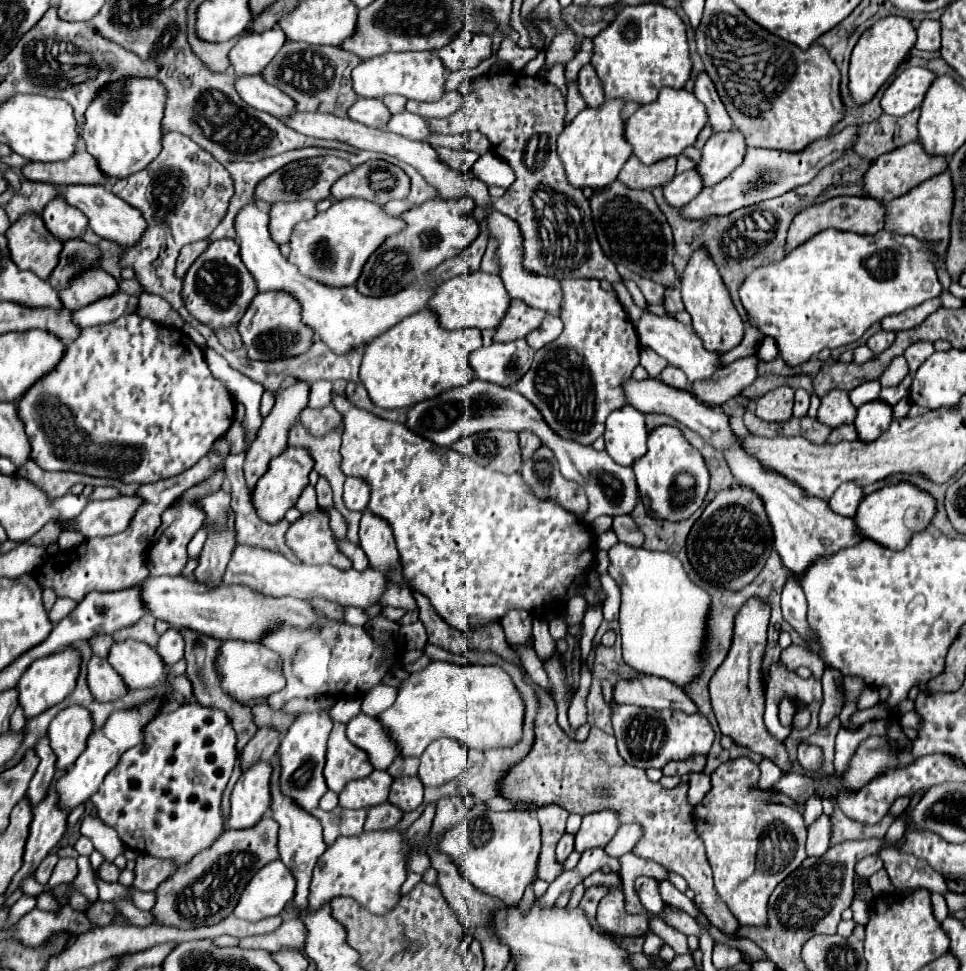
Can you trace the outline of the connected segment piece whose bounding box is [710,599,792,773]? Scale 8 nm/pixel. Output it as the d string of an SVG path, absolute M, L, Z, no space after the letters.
M750 599L740 609L734 623L734 641L732 641L730 653L710 681L710 697L712 697L712 709L714 709L722 735L732 737L736 745L762 755L762 759L768 759L780 765L782 773L790 773L792 761L788 757L784 743L766 731L764 719L762 719L764 701L766 701L766 689L762 683L762 657L766 647L768 621L770 621L770 609L760 599Z

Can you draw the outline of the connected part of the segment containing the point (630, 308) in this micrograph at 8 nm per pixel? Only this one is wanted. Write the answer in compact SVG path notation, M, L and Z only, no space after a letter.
M614 283L613 289L617 293L618 298L632 322L637 321L642 316L642 310L635 305L629 291L622 283Z

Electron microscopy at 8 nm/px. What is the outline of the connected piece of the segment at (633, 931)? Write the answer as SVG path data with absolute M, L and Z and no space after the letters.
M594 871L584 879L584 887L608 885L610 893L598 905L598 925L614 937L640 937L648 931L648 915L628 915L624 909L622 881L616 873Z

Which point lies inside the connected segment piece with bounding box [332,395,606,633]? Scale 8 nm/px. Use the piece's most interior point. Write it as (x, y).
(477, 543)

